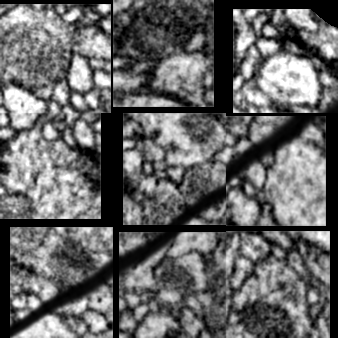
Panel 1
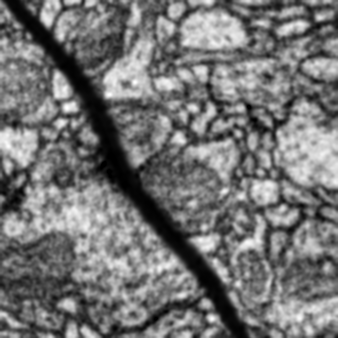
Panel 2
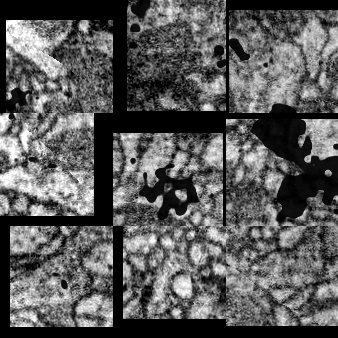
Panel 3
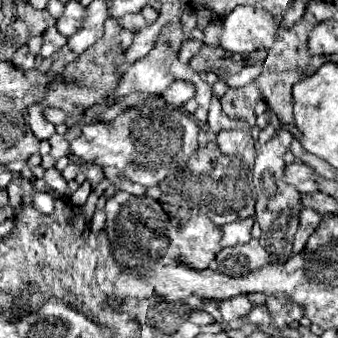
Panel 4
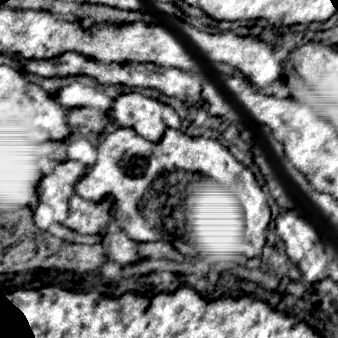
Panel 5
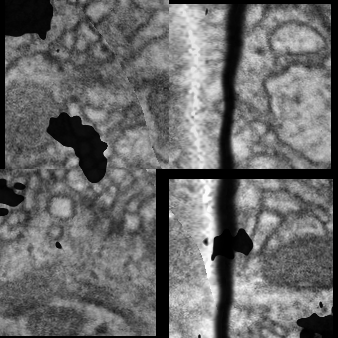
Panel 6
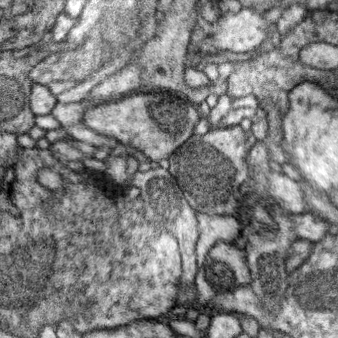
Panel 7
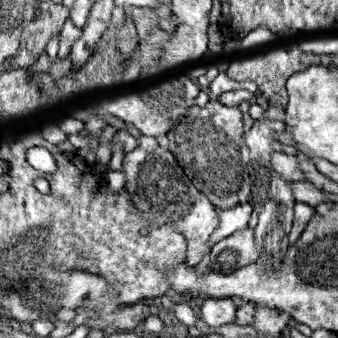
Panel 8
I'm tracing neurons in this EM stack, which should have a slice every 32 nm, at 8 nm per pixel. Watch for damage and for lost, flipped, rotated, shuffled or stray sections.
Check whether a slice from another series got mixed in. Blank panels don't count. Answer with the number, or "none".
5

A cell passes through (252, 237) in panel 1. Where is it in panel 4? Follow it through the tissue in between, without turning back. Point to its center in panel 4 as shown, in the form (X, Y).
(319, 202)

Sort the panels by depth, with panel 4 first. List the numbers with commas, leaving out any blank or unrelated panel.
4, 6, 8, 3, 7, 2, 1

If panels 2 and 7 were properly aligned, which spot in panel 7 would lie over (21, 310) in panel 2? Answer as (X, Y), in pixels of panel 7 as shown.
(0, 322)

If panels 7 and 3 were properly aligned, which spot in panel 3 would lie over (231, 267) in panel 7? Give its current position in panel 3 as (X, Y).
(4, 153)

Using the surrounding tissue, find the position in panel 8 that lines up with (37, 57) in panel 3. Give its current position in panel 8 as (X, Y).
(134, 116)

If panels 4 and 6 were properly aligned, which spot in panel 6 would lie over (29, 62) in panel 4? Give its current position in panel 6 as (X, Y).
(66, 55)

